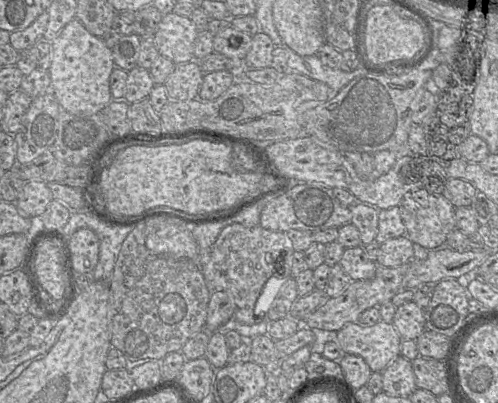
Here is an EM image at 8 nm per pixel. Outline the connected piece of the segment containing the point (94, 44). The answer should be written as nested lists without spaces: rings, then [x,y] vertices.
[[[76,18],[67,23],[51,43],[50,92],[61,108],[72,114],[100,114],[113,100],[110,76],[116,66],[111,49]]]

